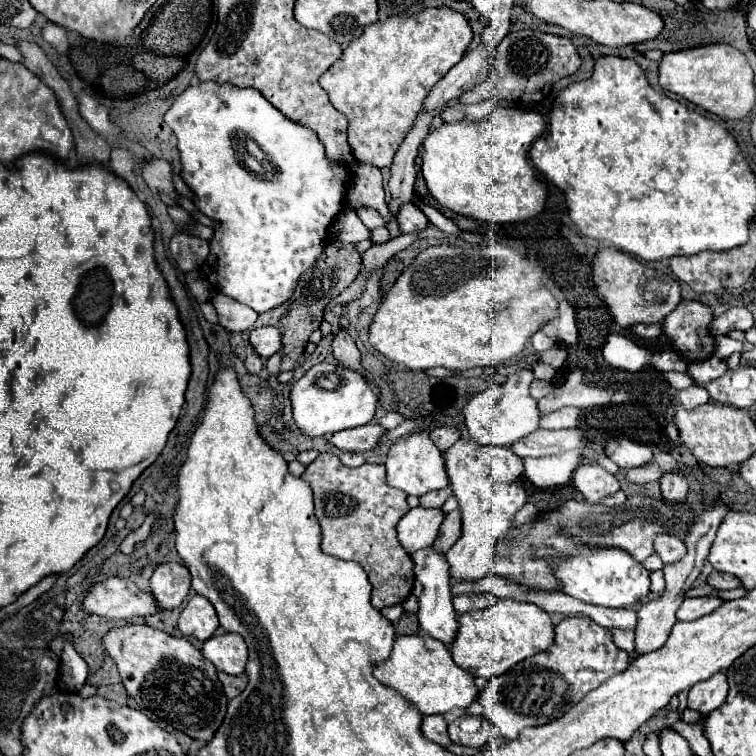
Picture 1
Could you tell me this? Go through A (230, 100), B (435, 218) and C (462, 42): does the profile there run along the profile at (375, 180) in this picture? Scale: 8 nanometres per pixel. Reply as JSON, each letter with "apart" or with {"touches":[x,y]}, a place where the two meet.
{"A":{"touches":[348,185]},"B":"apart","C":{"touches":[368,164]}}

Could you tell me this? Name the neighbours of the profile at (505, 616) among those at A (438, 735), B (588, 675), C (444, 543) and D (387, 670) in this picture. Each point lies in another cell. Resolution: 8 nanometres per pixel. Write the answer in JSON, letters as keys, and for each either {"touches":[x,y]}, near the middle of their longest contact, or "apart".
{"A":"apart","B":{"touches":[528,657]},"C":"apart","D":{"touches":[459,666]}}

